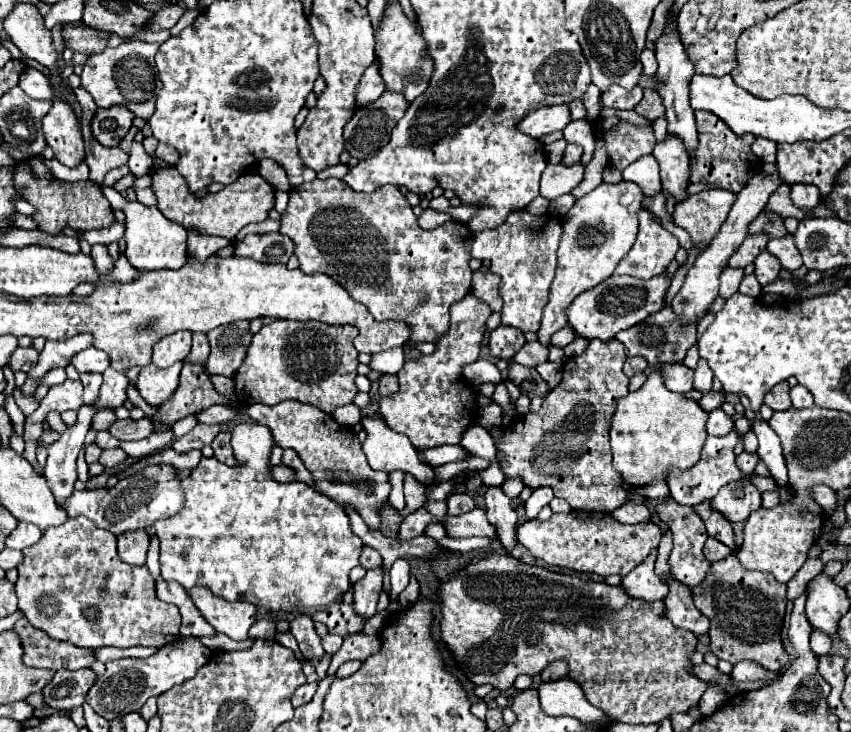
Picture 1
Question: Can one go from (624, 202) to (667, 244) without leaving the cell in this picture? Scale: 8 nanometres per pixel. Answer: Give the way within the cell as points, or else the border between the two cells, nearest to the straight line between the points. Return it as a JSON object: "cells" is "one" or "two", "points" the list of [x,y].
{"cells":"two","points":[[614,274],[619,263],[635,244],[638,235],[638,212],[643,208]]}

